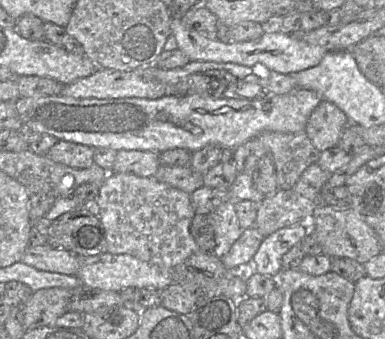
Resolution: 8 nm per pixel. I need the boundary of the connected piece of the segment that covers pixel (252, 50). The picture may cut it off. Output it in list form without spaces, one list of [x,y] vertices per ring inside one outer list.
[[[170,18],[171,34],[175,37],[178,49],[192,61],[210,61],[217,63],[234,63],[243,66],[261,64],[271,71],[280,74],[295,74],[317,66],[326,51],[317,45],[312,45],[296,35],[286,33],[279,27],[270,27],[261,37],[252,41],[224,43],[213,36],[204,36],[183,25],[181,20]]]

